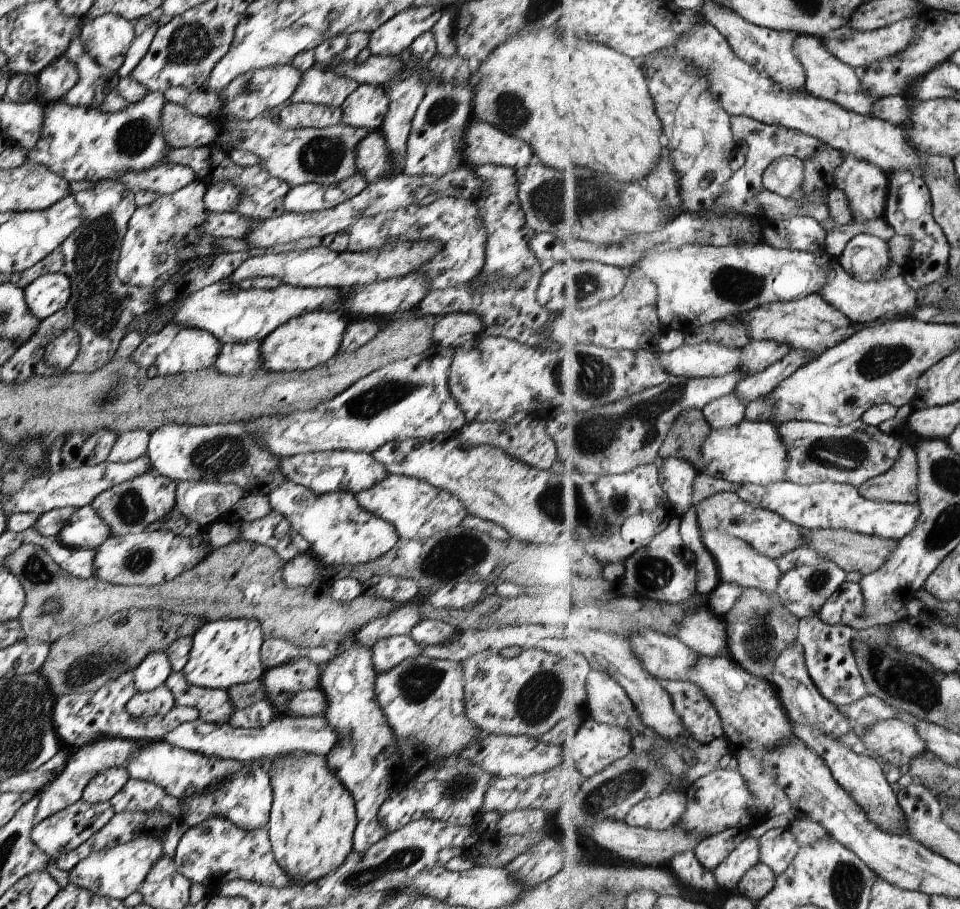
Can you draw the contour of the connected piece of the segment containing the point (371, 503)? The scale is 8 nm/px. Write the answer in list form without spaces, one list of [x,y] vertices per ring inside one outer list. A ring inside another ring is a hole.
[[[387,475],[367,490],[354,493],[357,504],[368,513],[390,522],[401,540],[420,541],[434,532],[456,527],[468,514],[458,498],[429,483],[403,475]]]

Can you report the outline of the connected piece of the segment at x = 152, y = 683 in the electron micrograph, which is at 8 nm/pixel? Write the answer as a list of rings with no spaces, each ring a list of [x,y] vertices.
[[[164,651],[150,652],[132,670],[134,687],[139,692],[149,692],[163,685],[171,671]]]

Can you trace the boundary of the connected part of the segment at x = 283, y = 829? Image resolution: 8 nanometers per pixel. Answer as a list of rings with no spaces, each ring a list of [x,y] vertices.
[[[287,753],[286,755],[281,755],[277,758],[273,758],[272,762],[269,763],[269,768],[267,768],[266,773],[272,790],[272,803],[265,829],[268,832],[268,839],[275,862],[281,870],[284,870],[284,872],[288,874],[288,877],[293,883],[315,882],[318,878],[323,878],[323,876],[325,876],[328,872],[337,869],[338,866],[345,860],[345,857],[349,854],[349,852],[352,851],[352,836],[356,825],[356,814],[353,799],[345,790],[345,787],[337,780],[337,777],[326,767],[324,756],[319,754]]]

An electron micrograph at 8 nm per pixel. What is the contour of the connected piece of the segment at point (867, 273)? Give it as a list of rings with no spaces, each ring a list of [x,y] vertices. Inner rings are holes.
[[[861,232],[848,242],[839,262],[857,280],[878,281],[892,263],[890,254],[888,241]]]

